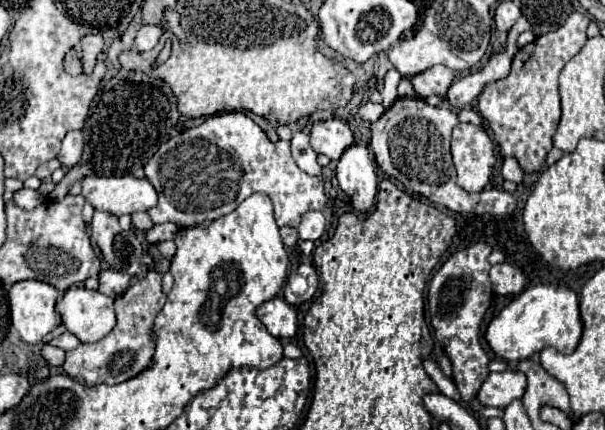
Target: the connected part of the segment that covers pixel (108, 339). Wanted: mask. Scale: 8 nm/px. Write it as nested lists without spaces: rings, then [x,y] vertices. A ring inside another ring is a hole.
[[[145,254],[145,264],[149,266],[149,272],[145,278],[133,282],[119,298],[115,298],[115,312],[117,312],[117,326],[101,340],[93,344],[79,344],[75,350],[69,350],[65,354],[63,370],[77,382],[85,386],[97,386],[97,384],[119,384],[133,376],[137,376],[141,370],[151,366],[153,362],[153,320],[157,312],[163,308],[167,296],[161,292],[161,274],[153,270],[153,260],[149,254]]]

